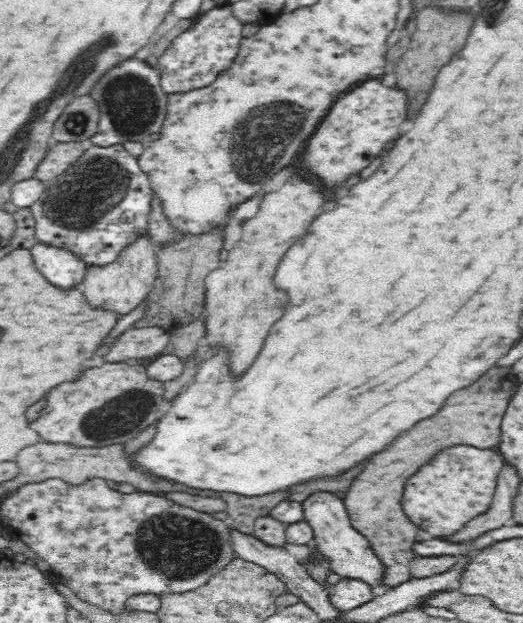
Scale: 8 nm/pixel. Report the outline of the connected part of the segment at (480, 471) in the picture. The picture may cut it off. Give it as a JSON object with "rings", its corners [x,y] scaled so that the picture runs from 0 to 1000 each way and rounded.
{"rings":[[[902,716],[857,719],[780,770],[769,803],[772,822],[828,862],[868,857],[902,831],[933,822],[956,754],[960,735],[945,722],[914,722]]]}

